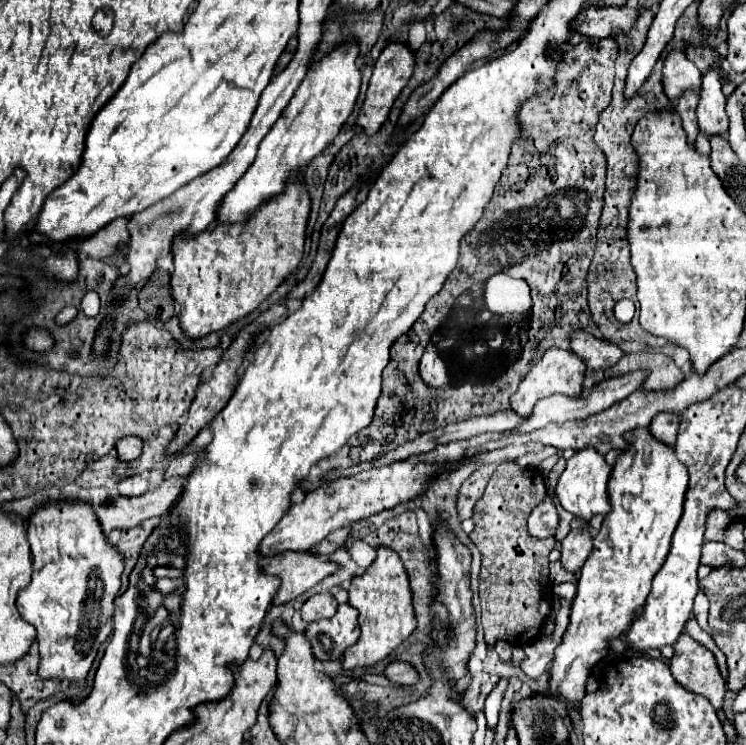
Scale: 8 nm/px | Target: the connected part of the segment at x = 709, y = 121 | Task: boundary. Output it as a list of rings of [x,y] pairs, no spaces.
[[[708,71],[702,77],[700,103],[698,103],[698,125],[710,139],[724,135],[728,131],[728,115],[724,111],[726,97],[722,93],[722,83],[718,71]]]

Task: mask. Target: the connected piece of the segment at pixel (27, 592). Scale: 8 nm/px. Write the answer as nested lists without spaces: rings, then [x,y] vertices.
[[[48,503],[36,511],[28,521],[28,541],[34,555],[34,571],[30,585],[20,591],[16,601],[24,621],[36,627],[40,645],[38,675],[42,679],[60,679],[80,689],[86,687],[88,671],[94,663],[100,643],[112,633],[114,597],[120,589],[120,575],[124,563],[120,553],[106,543],[106,537],[98,525],[96,513],[88,503]]]

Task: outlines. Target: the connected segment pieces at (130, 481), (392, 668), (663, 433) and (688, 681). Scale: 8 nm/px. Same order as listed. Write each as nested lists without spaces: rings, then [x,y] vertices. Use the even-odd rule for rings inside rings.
[[[132,475],[128,479],[122,479],[118,489],[120,489],[120,495],[124,495],[124,497],[136,497],[136,495],[144,495],[144,491],[148,491],[148,483],[140,475]]]
[[[394,661],[386,667],[384,675],[394,681],[394,683],[402,683],[402,685],[416,685],[420,681],[420,673],[414,665],[406,663],[406,661]]]
[[[658,413],[652,423],[650,423],[650,433],[654,439],[666,443],[666,445],[674,445],[676,441],[676,431],[678,431],[678,423],[680,423],[680,415],[674,413]]]
[[[686,631],[674,645],[674,657],[670,663],[674,679],[688,691],[704,695],[714,709],[720,709],[724,703],[726,681],[722,679],[714,655],[692,639]]]

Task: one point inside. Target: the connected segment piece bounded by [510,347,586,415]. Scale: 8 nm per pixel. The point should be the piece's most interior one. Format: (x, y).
(559, 371)

